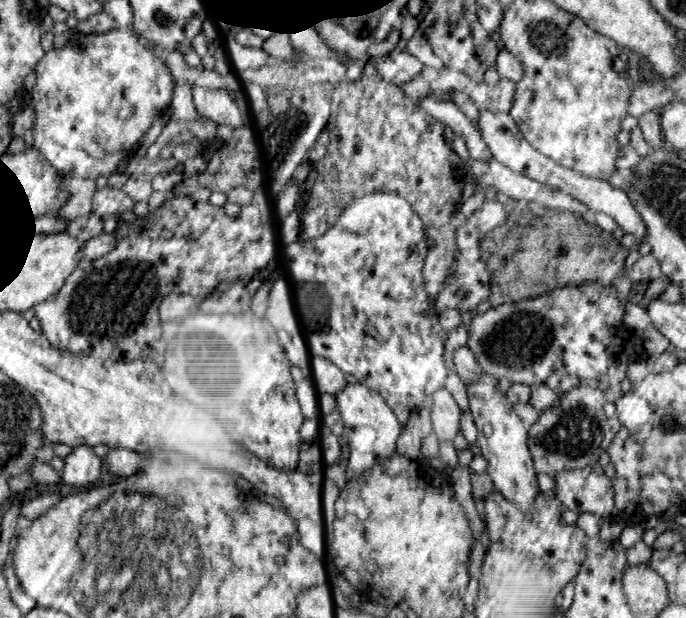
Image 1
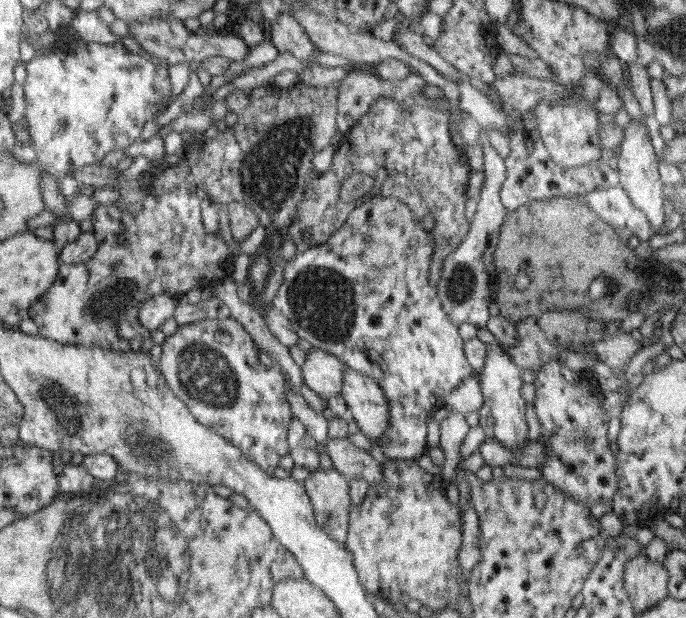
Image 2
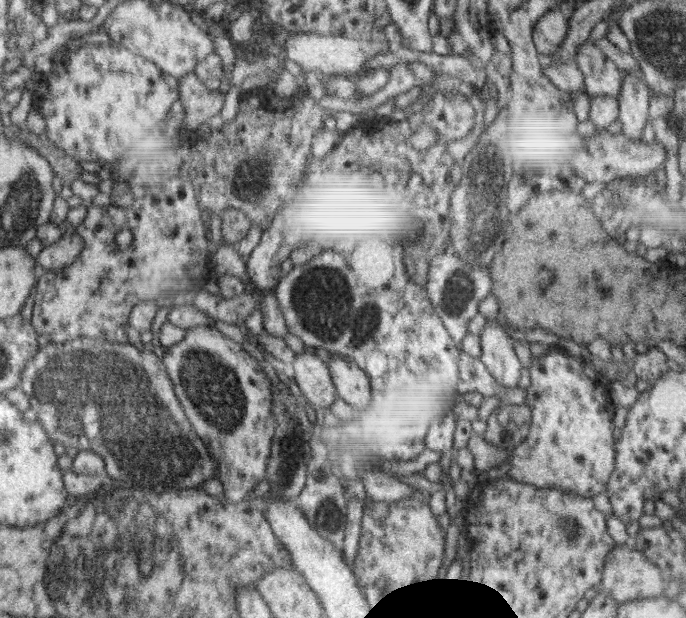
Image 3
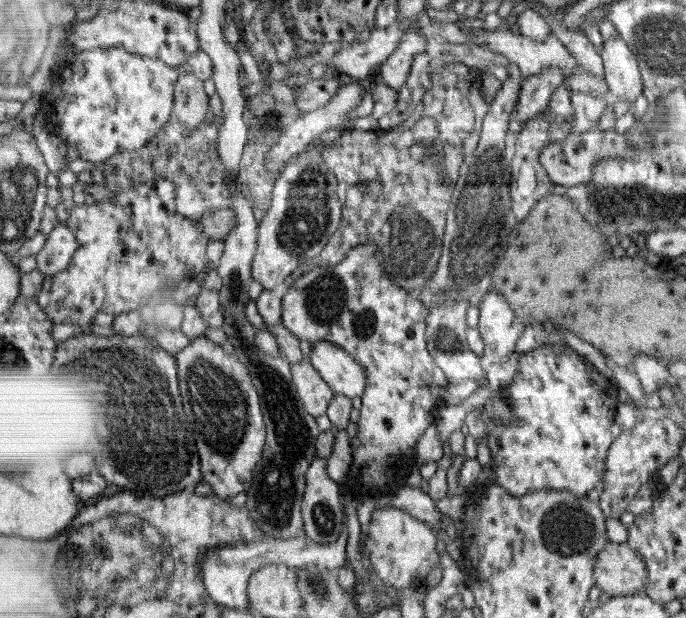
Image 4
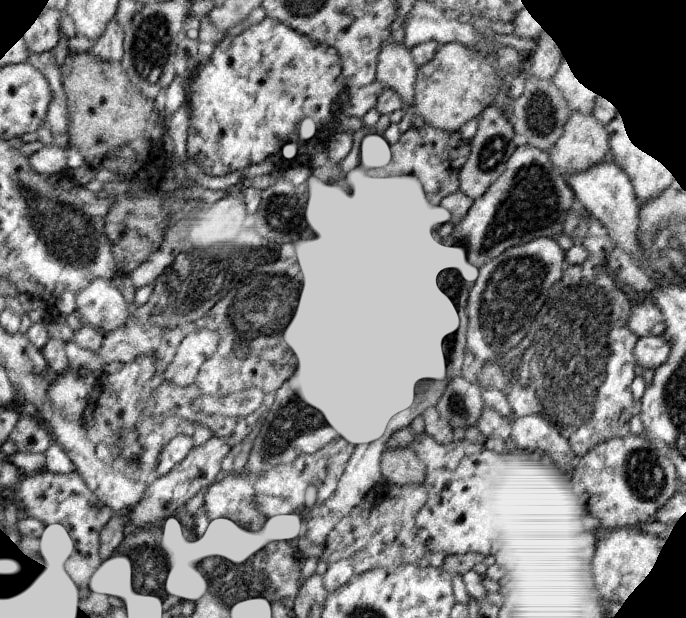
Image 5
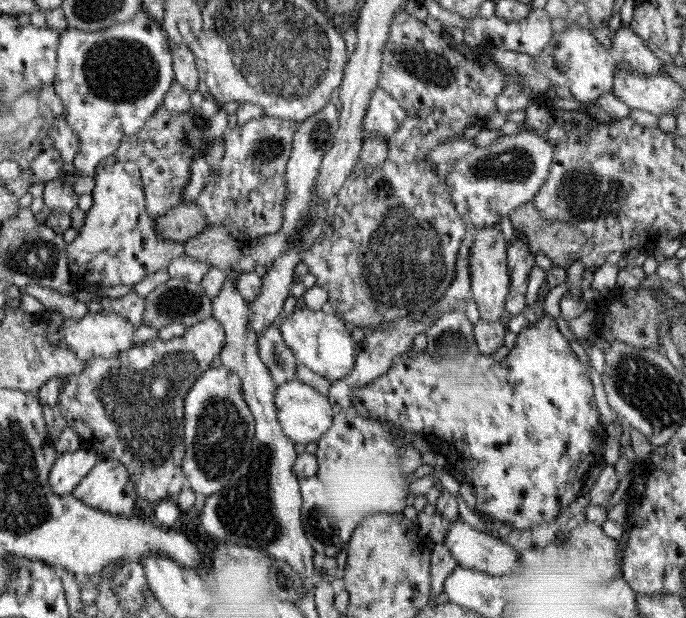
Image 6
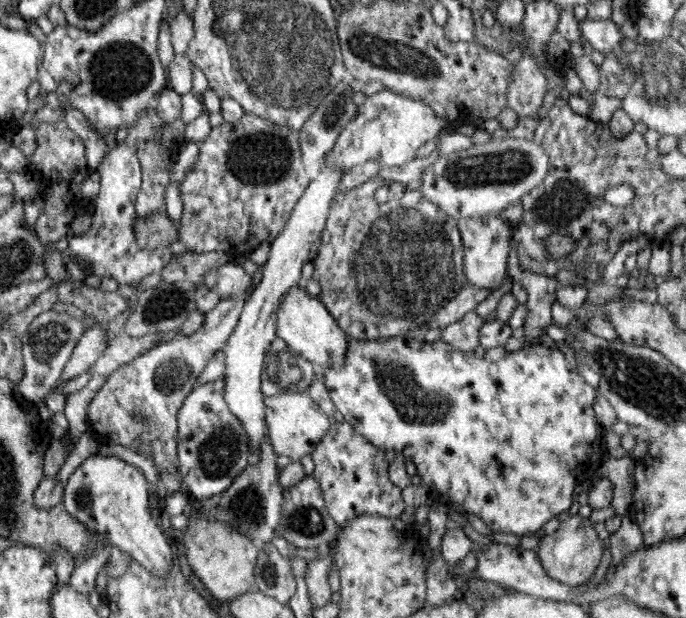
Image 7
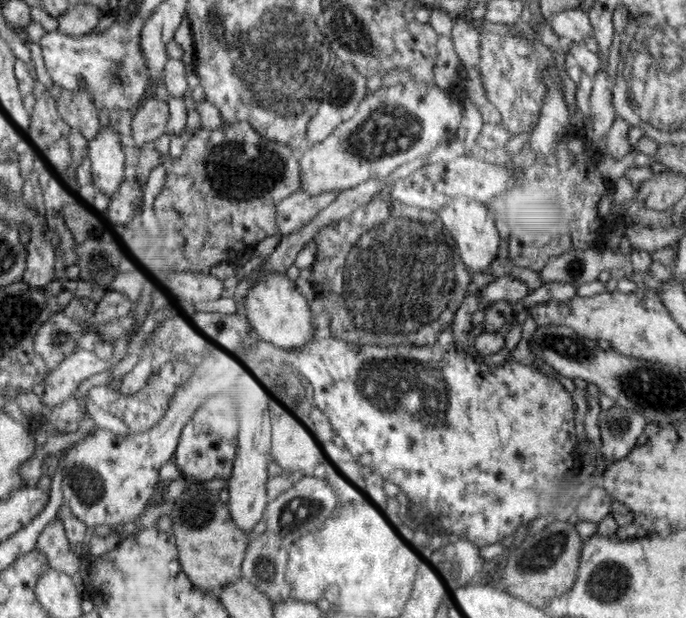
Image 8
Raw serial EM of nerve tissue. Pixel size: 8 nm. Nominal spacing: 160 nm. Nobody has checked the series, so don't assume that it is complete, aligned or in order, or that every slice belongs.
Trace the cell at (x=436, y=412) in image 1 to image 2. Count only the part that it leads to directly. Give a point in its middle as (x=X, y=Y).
(x=453, y=430)

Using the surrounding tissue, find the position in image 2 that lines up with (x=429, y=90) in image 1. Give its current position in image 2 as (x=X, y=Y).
(x=444, y=87)

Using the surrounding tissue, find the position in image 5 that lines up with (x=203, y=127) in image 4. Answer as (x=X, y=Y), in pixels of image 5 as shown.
(x=341, y=539)

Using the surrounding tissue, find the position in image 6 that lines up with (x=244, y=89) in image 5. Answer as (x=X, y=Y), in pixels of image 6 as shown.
(x=557, y=421)

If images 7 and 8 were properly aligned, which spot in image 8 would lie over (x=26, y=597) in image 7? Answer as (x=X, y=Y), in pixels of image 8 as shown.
(x=29, y=595)

